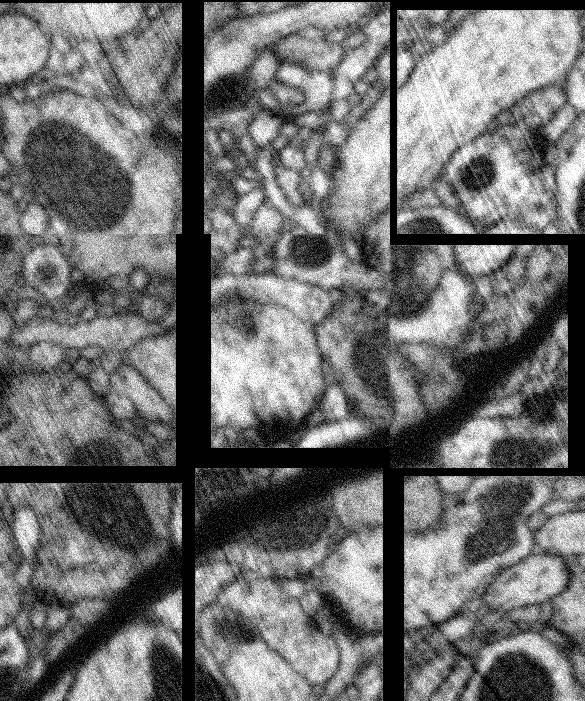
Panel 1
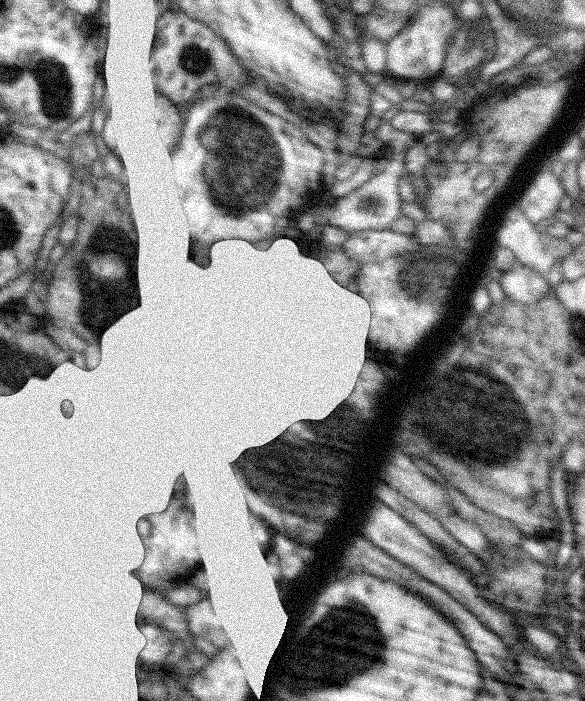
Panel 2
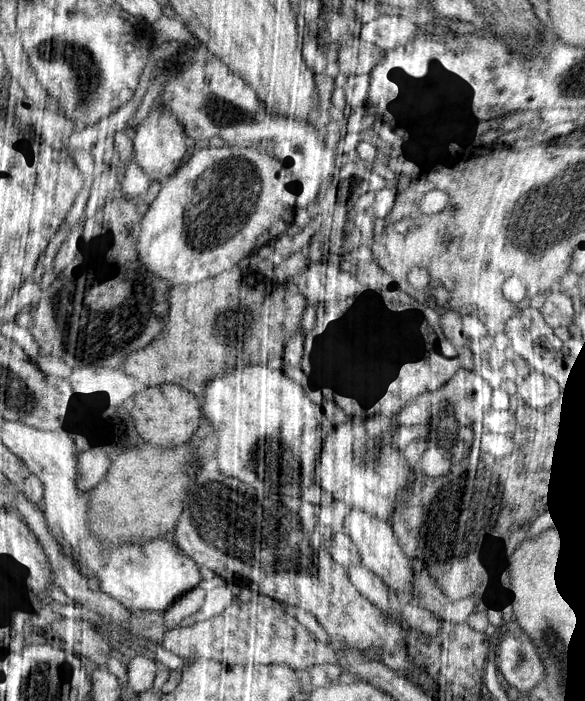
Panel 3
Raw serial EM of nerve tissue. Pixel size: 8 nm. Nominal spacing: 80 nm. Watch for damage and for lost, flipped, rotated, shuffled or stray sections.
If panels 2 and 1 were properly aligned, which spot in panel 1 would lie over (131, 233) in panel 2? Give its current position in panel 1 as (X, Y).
(479, 344)

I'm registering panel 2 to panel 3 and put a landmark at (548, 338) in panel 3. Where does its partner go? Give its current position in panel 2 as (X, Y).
(528, 230)

